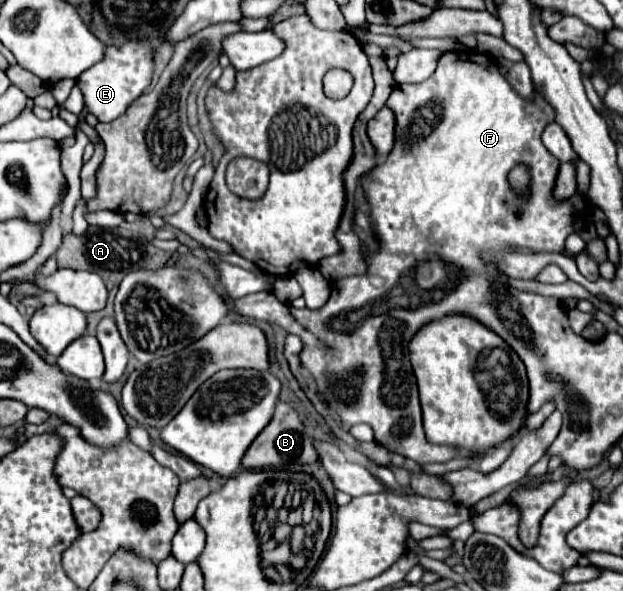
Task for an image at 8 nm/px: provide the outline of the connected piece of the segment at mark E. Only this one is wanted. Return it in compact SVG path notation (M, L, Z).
M128 41L124 47L108 47L104 59L87 69L78 77L76 84L84 95L87 109L98 118L98 121L114 121L128 105L144 93L150 85L152 69L154 69L154 53L148 45L140 45L140 41Z

